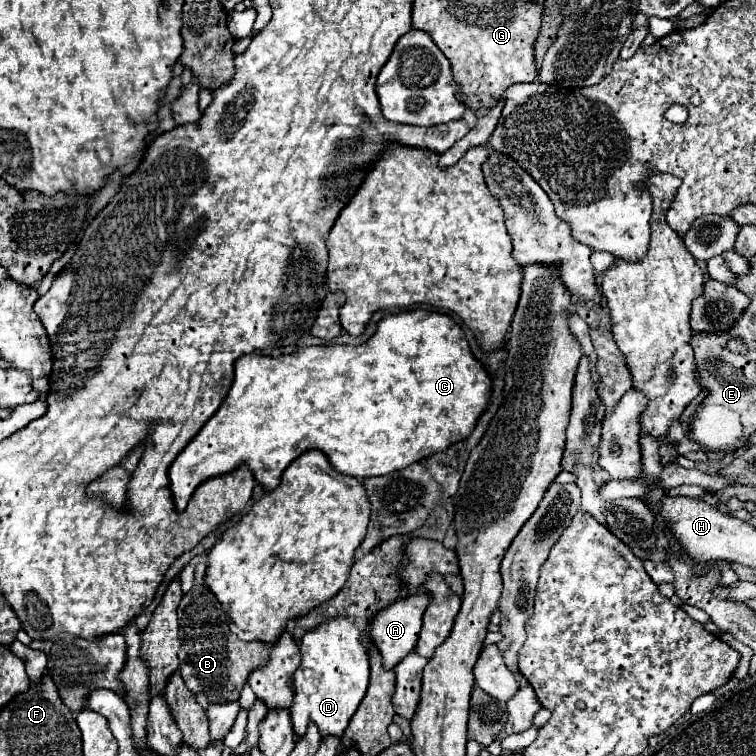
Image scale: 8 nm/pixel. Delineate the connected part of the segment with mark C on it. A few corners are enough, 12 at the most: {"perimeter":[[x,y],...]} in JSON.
{"perimeter":[[447,314],[235,362],[175,510],[307,450],[385,476],[467,438],[485,368]]}

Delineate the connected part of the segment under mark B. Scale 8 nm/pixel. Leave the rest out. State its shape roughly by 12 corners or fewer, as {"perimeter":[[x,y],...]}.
{"perimeter":[[193,586],[179,608],[181,678],[209,704],[239,700],[269,646],[239,640]]}

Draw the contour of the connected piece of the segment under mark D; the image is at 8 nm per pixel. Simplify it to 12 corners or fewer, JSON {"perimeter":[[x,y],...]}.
{"perimeter":[[351,618],[303,636],[289,708],[303,738],[313,722],[341,738],[369,684]]}

